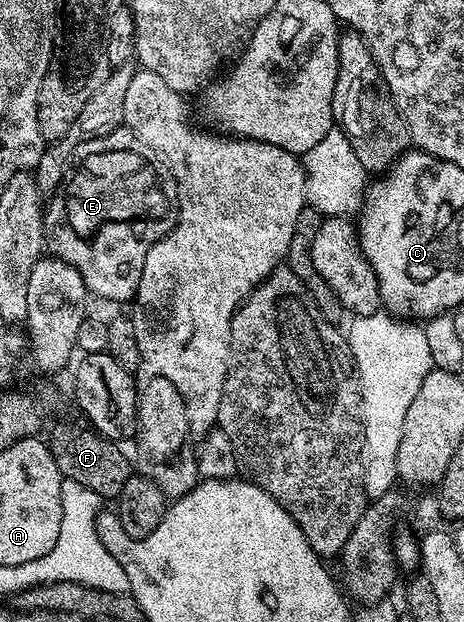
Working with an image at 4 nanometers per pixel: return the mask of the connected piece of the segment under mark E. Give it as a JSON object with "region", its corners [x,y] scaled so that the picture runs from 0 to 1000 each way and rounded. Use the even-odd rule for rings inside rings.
{"region":[[[263,206],[239,212],[220,222],[205,225],[188,225],[177,235],[168,235],[166,243],[155,248],[149,264],[140,270],[140,281],[121,305],[114,307],[103,320],[101,330],[93,338],[93,376],[101,384],[106,395],[121,413],[134,415],[144,424],[153,424],[162,431],[162,437],[170,437],[170,444],[179,444],[179,457],[185,468],[194,474],[200,473],[209,479],[220,479],[226,486],[269,486],[293,481],[295,465],[300,463],[300,450],[308,444],[308,418],[317,418],[317,405],[325,405],[325,399],[343,384],[366,376],[381,359],[381,297],[369,283],[369,277],[349,260],[347,254],[328,241],[317,238],[317,232],[308,232],[308,225],[300,225],[300,219],[291,219],[274,206]]]}

